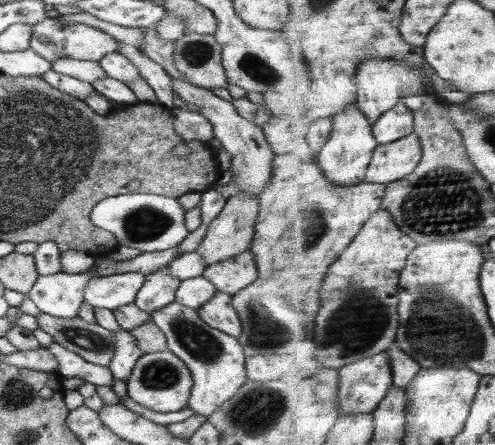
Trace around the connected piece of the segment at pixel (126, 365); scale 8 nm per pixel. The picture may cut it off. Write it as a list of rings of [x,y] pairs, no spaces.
[[[124,328],[114,332],[115,352],[108,369],[114,379],[126,381],[132,373],[133,367],[143,353],[143,349],[137,346],[136,338]]]

